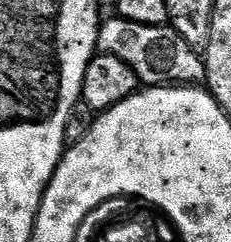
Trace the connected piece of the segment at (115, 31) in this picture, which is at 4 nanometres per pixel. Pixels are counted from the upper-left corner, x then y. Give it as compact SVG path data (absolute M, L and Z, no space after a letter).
M104 18L99 25L100 52L117 57L133 69L147 85L199 85L206 80L207 64L200 52L194 51L170 25L137 25L128 19Z

